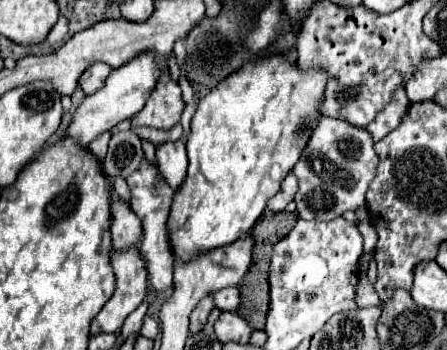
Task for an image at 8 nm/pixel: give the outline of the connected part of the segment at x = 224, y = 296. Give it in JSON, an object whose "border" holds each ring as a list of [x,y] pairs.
{"border":[[[227,288],[227,290],[219,290],[213,294],[213,302],[215,308],[219,308],[221,312],[233,312],[239,306],[239,288]]]}

